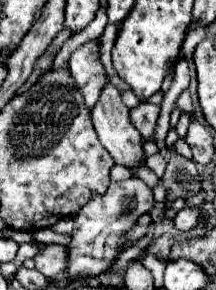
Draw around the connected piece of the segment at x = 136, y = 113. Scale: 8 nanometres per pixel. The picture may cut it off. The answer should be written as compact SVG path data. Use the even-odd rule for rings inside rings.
M139 103L129 111L133 127L143 135L143 139L149 139L155 131L157 119L159 119L159 107L151 103Z

